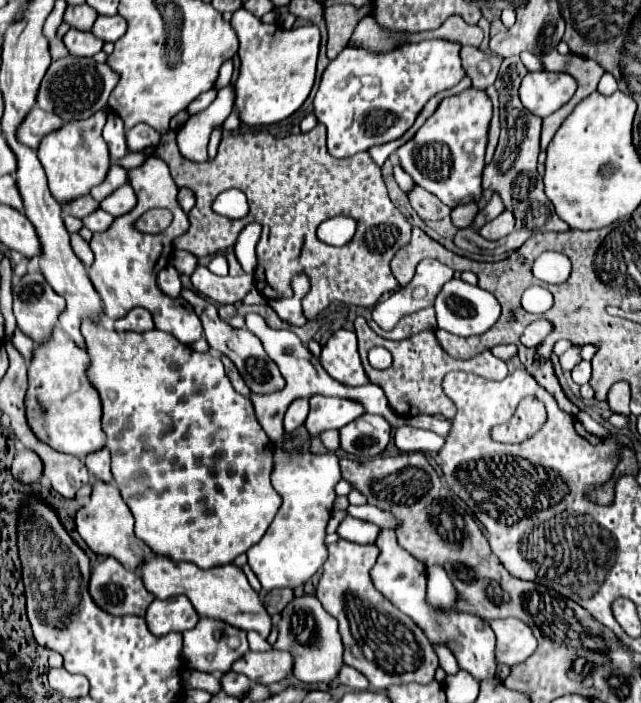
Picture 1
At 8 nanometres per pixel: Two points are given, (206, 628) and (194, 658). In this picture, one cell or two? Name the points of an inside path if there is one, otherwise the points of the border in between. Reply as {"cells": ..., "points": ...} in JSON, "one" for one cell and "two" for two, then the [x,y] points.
{"cells":"one","points":[[197,643]]}

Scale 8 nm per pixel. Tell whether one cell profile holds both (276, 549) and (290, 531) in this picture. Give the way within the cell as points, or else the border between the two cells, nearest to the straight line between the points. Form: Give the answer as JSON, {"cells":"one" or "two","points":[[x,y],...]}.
{"cells":"one","points":[[278,538]]}

